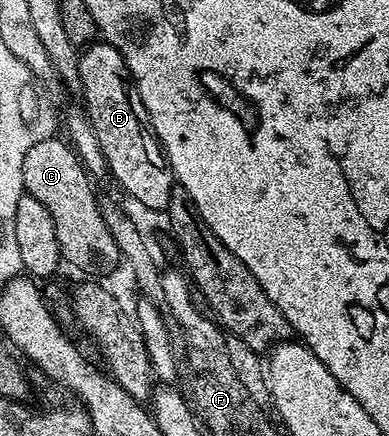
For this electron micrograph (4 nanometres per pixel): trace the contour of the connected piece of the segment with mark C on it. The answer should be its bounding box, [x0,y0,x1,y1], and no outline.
[23,138,123,278]

